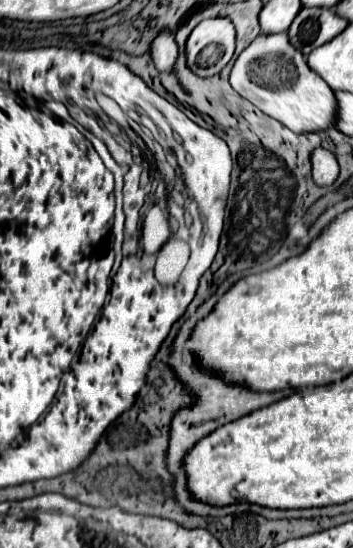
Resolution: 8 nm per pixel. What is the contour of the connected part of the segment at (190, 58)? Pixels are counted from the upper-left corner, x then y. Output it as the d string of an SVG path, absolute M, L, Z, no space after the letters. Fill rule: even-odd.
M227 18L203 20L201 24L197 24L193 28L193 32L187 38L187 44L185 44L187 66L197 76L203 76L203 78L205 76L215 76L231 60L233 50L235 50L235 28L233 28L233 24ZM207 44L221 44L223 46L223 58L215 66L211 66L211 68L199 68L195 64L195 58L201 52L201 48L205 48Z

